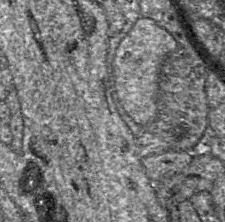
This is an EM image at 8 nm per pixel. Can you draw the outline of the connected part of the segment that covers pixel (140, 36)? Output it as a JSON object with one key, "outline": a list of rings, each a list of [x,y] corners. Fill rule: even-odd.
{"outline":[[[140,17],[117,47],[113,61],[115,91],[127,114],[143,127],[147,126],[157,113],[161,66],[177,46],[178,43],[168,31],[153,20]]]}

